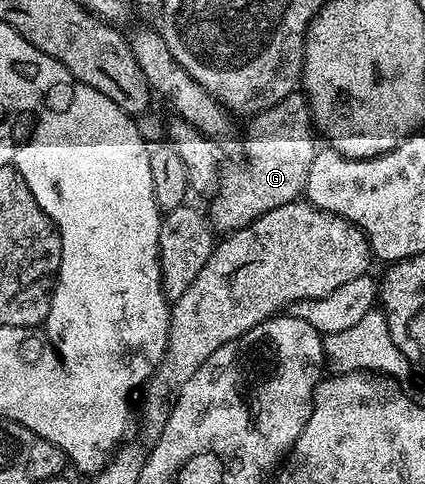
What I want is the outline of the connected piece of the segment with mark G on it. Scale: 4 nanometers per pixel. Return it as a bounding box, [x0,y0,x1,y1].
[208,91,319,235]

